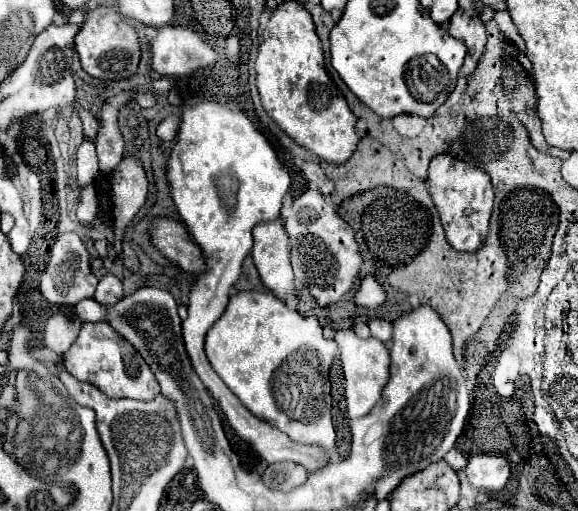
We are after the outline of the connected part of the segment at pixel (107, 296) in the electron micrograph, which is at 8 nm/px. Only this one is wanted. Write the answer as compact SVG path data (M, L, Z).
M106 274L99 280L95 300L101 304L115 304L123 297L123 282L115 274Z

